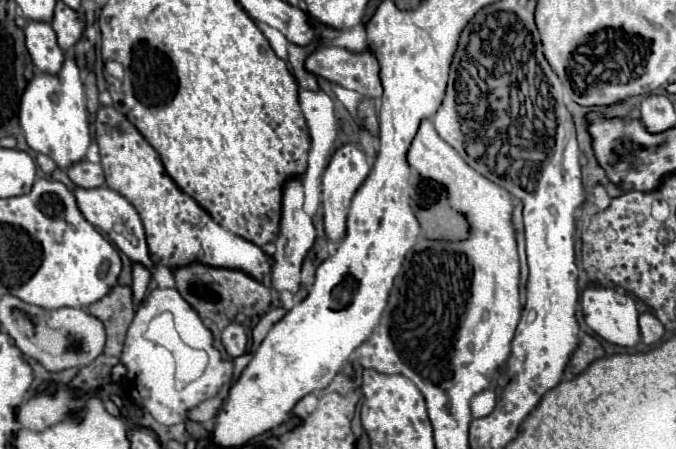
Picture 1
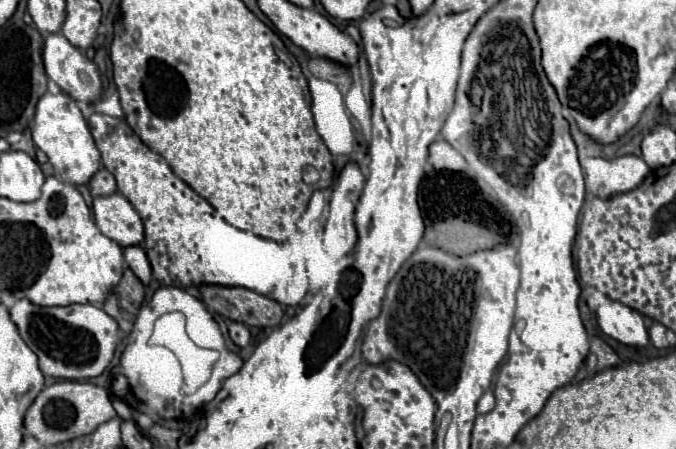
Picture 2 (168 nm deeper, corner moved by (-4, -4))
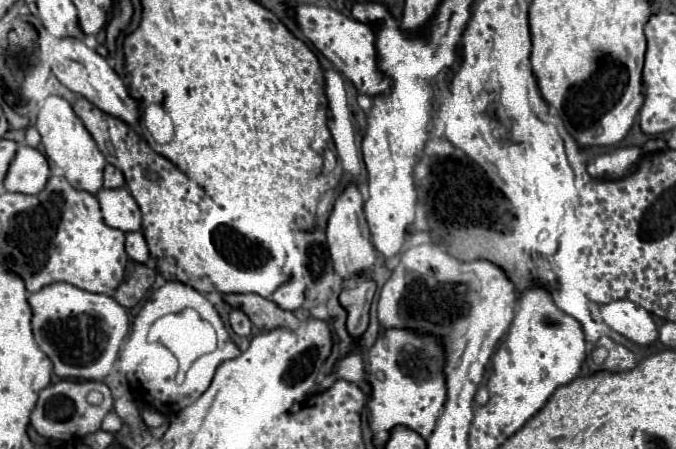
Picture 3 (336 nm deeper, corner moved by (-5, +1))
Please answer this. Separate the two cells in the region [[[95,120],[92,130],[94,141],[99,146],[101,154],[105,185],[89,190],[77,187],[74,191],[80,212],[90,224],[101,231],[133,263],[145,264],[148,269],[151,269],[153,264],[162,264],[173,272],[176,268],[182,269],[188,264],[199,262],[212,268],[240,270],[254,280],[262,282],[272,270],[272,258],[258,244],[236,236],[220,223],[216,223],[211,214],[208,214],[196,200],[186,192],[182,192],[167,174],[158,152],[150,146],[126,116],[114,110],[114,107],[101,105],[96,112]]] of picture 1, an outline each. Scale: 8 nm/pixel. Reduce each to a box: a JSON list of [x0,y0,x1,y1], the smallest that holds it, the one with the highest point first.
[[92,106,272,282],[74,185,153,269]]

